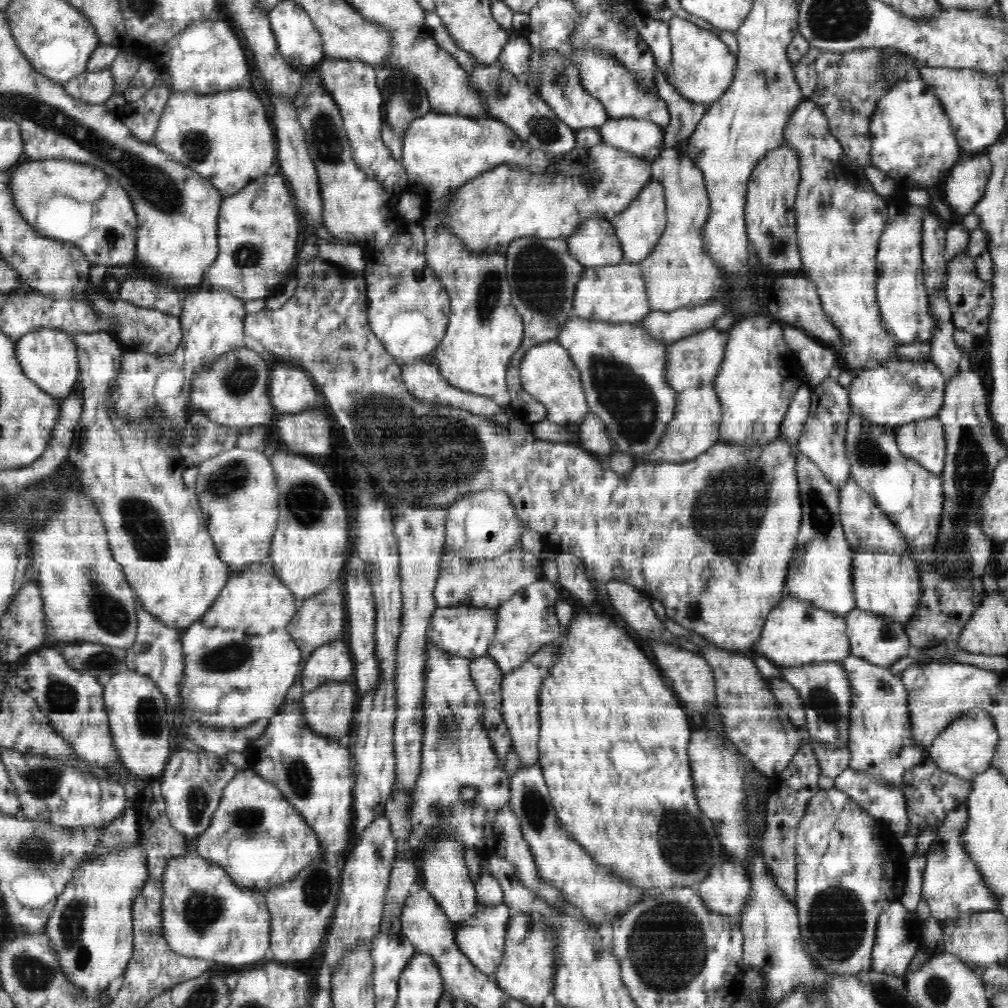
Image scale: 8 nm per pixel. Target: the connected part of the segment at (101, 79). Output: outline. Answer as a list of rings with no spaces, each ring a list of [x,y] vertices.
[[[106,68],[102,71],[84,71],[63,83],[63,87],[75,99],[90,104],[102,104],[113,96],[115,82],[111,69]]]

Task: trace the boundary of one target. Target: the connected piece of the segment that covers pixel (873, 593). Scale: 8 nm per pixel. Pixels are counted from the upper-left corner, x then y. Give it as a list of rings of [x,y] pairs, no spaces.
[[[879,551],[855,552],[852,564],[852,591],[856,607],[860,610],[889,617],[903,625],[908,624],[918,612],[918,600],[922,596],[922,580],[919,565],[912,555],[892,555]]]

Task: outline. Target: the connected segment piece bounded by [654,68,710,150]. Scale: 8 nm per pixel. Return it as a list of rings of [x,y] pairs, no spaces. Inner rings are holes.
[[[658,68],[654,74],[654,83],[656,83],[656,93],[668,105],[670,115],[670,122],[664,132],[664,146],[662,146],[664,150],[688,140],[710,105],[696,104],[682,97]]]

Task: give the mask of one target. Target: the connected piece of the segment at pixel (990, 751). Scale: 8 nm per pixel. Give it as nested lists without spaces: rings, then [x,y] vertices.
[[[976,707],[953,720],[940,732],[926,749],[926,754],[940,769],[972,780],[974,776],[981,775],[990,768],[997,744],[998,733],[994,727],[992,715],[988,711],[984,711],[982,707]]]

